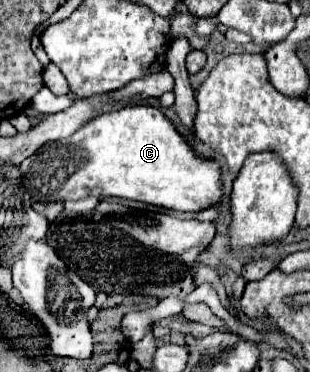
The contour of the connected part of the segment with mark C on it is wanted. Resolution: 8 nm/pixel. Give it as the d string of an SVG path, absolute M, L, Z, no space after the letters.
M126 105L96 115L72 137L58 143L82 151L40 149L20 165L24 187L36 201L68 201L88 195L122 197L192 213L222 201L224 191L220 165L202 159L176 125L152 105Z

